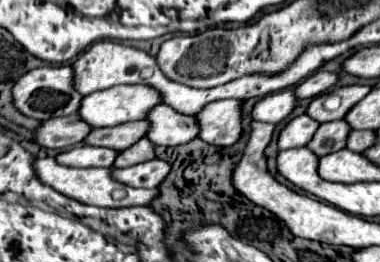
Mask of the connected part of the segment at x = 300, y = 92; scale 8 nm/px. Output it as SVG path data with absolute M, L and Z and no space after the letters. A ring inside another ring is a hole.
M314 72L312 76L306 78L306 82L300 82L296 88L294 88L294 94L296 98L314 98L314 96L322 96L326 94L328 90L332 90L332 86L336 86L338 82L338 74L332 74L332 72Z

